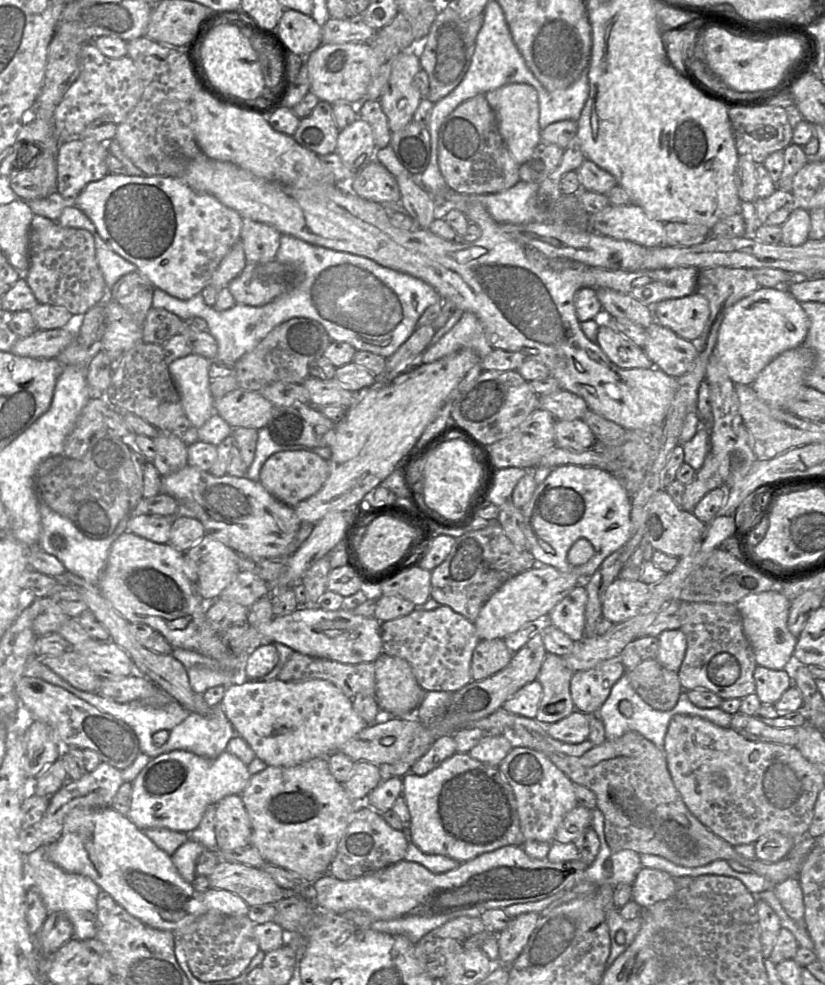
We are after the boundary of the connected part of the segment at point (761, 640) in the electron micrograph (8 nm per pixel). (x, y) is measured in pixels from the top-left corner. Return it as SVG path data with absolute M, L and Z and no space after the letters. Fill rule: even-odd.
M777 589L747 595L736 603L743 632L753 648L757 665L772 670L784 670L795 665L793 652L798 638L787 627L790 605L791 601Z

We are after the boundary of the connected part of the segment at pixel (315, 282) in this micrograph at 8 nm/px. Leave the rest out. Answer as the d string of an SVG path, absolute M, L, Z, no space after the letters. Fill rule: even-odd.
M289 234L281 235L275 259L294 269L295 284L263 306L236 303L227 310L217 311L214 307L208 306L200 294L189 300L180 300L155 288L152 308L170 311L183 321L189 321L194 317L204 319L208 332L218 345L217 355L213 360L235 364L243 355L252 351L273 328L296 317L318 321L332 341L346 342L356 350L369 351L388 358L411 336L421 315L433 305L427 303L427 299L431 298L431 293L435 289L419 278L382 266L370 258L314 245Z

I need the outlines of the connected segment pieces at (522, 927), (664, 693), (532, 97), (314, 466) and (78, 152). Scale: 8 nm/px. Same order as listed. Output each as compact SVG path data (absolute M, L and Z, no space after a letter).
M528 912L511 918L508 926L498 935L500 964L510 967L526 946L540 914Z
M656 659L645 660L626 674L636 693L656 710L673 709L683 690L677 672L668 670Z
M512 83L485 95L489 105L495 112L498 130L513 159L518 165L527 162L541 142L538 92L528 84Z
M279 451L272 454L260 470L260 483L278 500L295 507L317 493L329 476L328 461L314 451Z
M74 138L61 143L57 154L57 193L74 202L82 189L108 173L107 143Z

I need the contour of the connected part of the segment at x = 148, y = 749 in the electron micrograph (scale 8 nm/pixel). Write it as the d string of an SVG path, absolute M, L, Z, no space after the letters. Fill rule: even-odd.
M38 657L30 659L26 666L25 675L37 677L50 684L59 686L99 710L124 721L135 732L139 741L140 752L148 755L151 759L173 750L185 750L204 758L215 759L226 751L230 739L236 735L221 705L211 708L209 714L201 715L199 713L190 713L176 700L159 708L141 704L118 703L97 692L86 692L76 689L47 666L43 665ZM160 730L168 730L170 735L167 742L157 748L153 744L152 736Z

